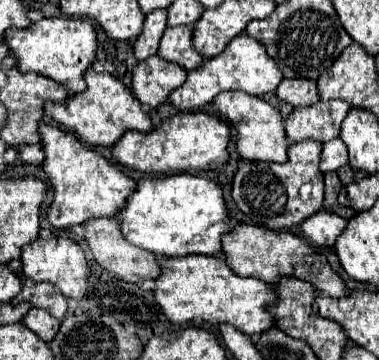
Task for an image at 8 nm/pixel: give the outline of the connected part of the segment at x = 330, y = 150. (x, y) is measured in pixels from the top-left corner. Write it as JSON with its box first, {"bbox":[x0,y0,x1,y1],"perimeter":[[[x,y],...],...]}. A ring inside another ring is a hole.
{"bbox":[320,138,348,174],"perimeter":[[[340,138],[324,144],[322,162],[320,162],[320,170],[322,170],[324,174],[338,170],[338,168],[344,166],[346,162],[348,162],[348,148],[346,148],[346,144],[344,144]]]}

